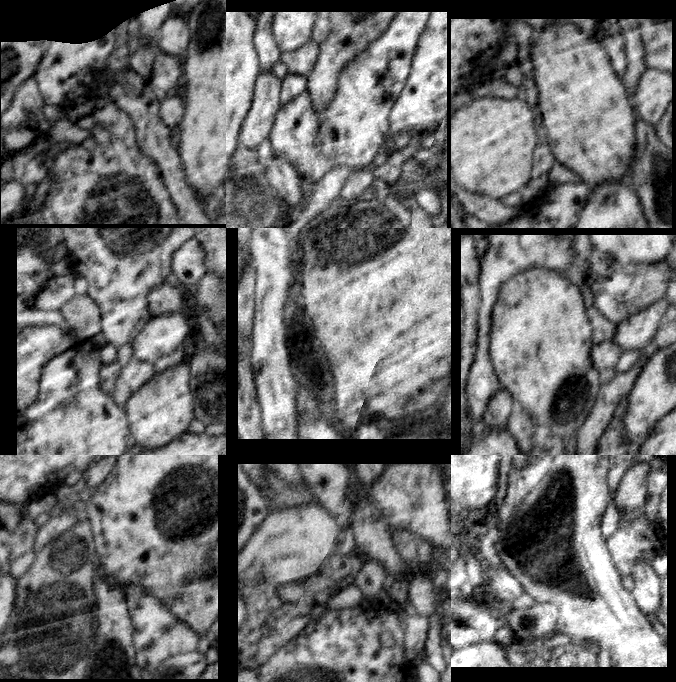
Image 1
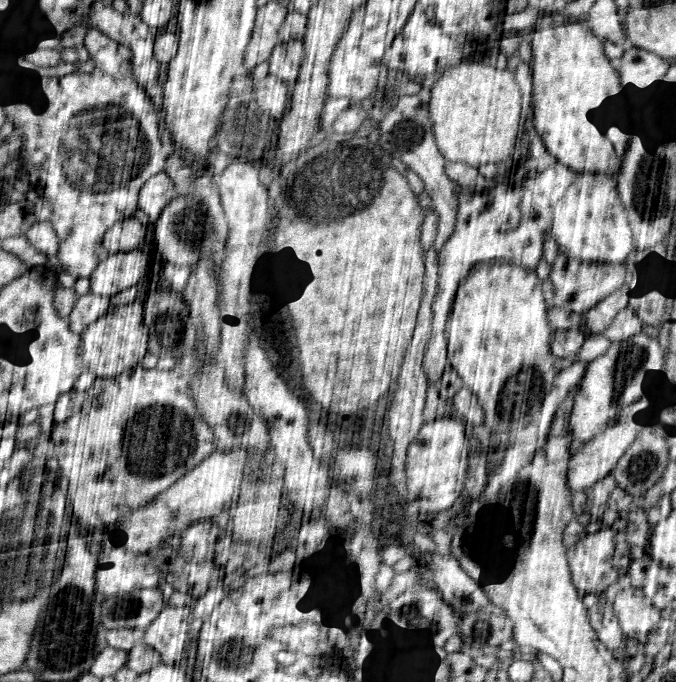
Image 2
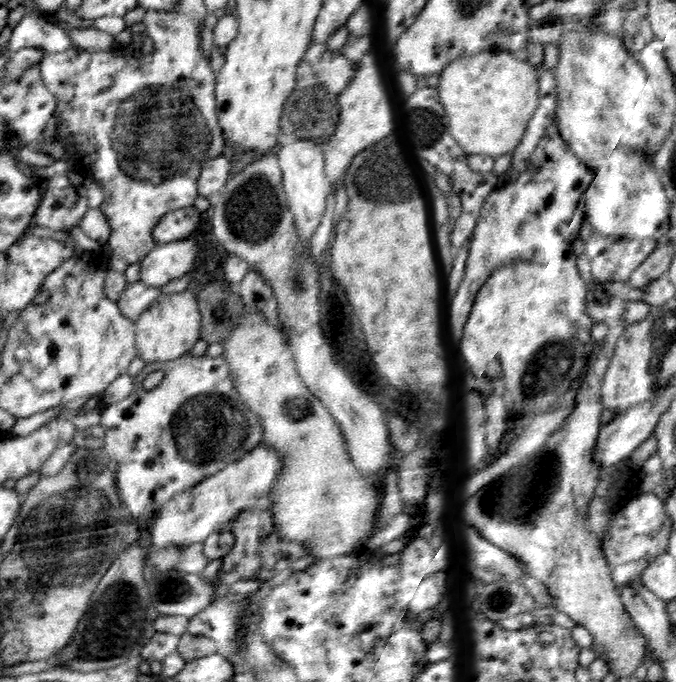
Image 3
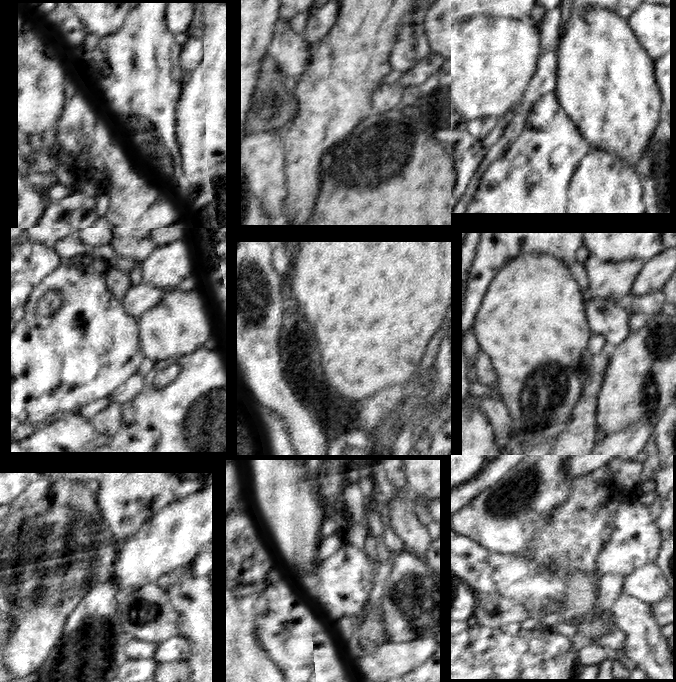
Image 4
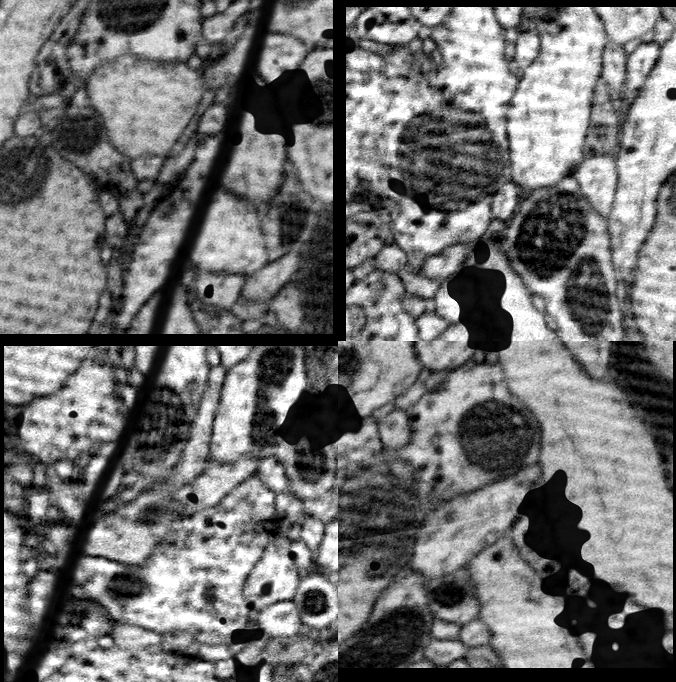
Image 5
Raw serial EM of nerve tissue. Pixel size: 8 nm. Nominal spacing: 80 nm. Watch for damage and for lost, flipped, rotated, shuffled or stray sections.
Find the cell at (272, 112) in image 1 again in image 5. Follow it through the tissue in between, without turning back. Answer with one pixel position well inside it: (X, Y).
(629, 12)

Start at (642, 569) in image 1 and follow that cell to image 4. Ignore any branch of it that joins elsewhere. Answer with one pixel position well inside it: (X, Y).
(644, 645)

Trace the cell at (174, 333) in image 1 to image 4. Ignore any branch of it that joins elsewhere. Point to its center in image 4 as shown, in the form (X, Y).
(167, 267)

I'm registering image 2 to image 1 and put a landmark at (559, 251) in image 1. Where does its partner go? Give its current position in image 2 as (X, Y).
(521, 237)

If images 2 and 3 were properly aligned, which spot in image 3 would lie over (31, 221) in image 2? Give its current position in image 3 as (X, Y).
(85, 206)

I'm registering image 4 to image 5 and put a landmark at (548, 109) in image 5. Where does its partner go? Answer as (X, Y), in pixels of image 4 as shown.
(215, 88)

